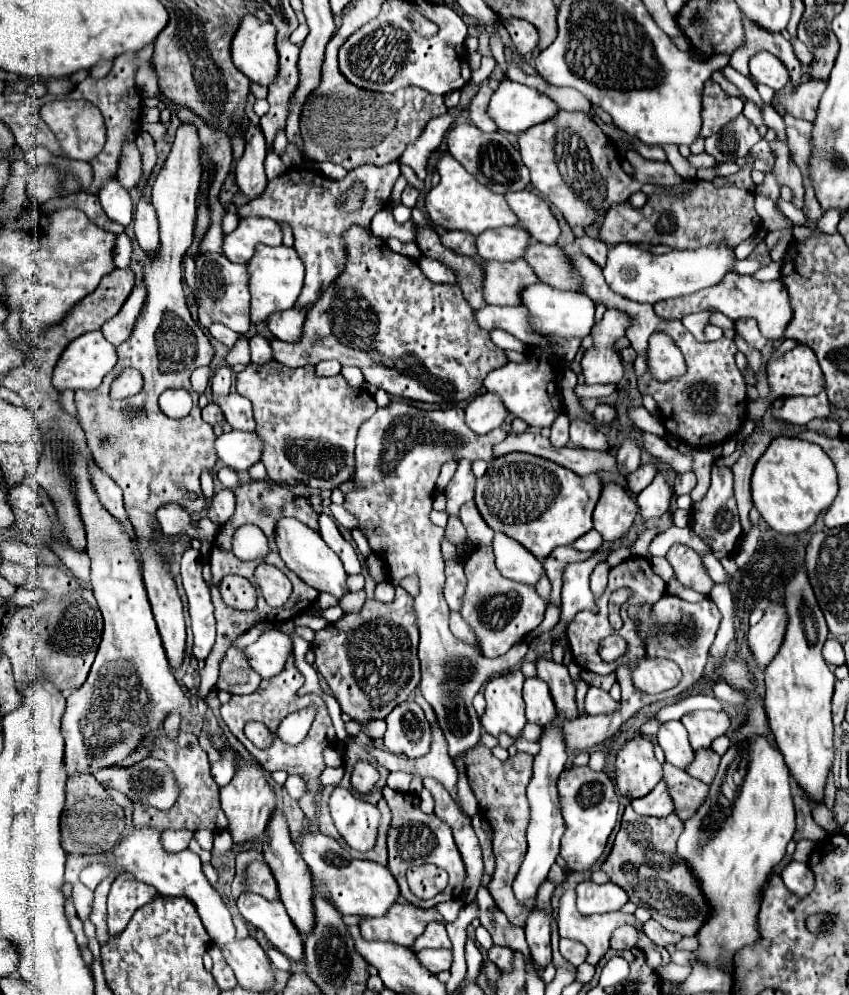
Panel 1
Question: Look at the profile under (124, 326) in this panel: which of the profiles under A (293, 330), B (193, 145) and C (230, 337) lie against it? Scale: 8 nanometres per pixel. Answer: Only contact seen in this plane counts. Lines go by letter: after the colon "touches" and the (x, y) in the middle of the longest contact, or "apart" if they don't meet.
A: apart
B: touches (139, 314)
C: apart

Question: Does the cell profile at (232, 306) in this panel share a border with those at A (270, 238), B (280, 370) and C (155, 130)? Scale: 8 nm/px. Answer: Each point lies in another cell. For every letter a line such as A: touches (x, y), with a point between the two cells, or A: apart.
A: touches (231, 260)
B: apart
C: apart

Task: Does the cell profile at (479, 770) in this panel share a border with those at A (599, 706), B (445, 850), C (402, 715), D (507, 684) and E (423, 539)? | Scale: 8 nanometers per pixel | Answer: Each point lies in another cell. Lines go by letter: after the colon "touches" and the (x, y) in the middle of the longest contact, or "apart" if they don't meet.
A: apart
B: apart
C: apart
D: touches (526, 752)
E: touches (469, 748)

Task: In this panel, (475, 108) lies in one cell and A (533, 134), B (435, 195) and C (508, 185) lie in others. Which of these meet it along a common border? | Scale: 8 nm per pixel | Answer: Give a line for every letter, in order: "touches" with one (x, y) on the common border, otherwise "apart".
A: apart
B: apart
C: touches (480, 129)

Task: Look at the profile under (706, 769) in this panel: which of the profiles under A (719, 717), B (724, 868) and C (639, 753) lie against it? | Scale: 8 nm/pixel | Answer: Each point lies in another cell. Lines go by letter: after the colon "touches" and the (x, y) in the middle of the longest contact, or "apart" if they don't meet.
A: touches (701, 748)
B: touches (716, 771)
C: apart

